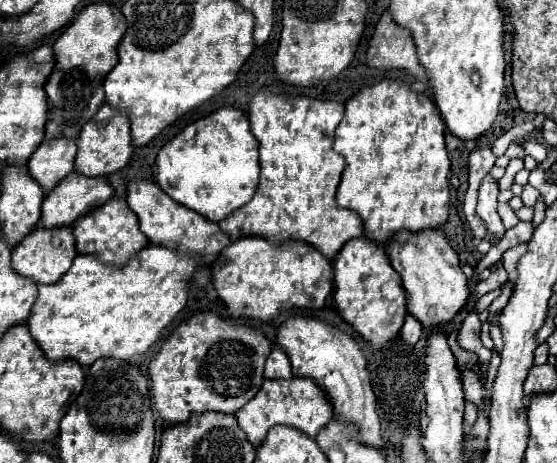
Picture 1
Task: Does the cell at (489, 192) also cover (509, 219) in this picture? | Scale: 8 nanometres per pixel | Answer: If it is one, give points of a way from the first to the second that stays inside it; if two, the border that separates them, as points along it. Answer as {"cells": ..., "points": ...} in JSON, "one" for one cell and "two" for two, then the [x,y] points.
{"cells":"two","points":[[501,191],[501,193],[498,195],[497,210],[500,214],[505,230]]}

